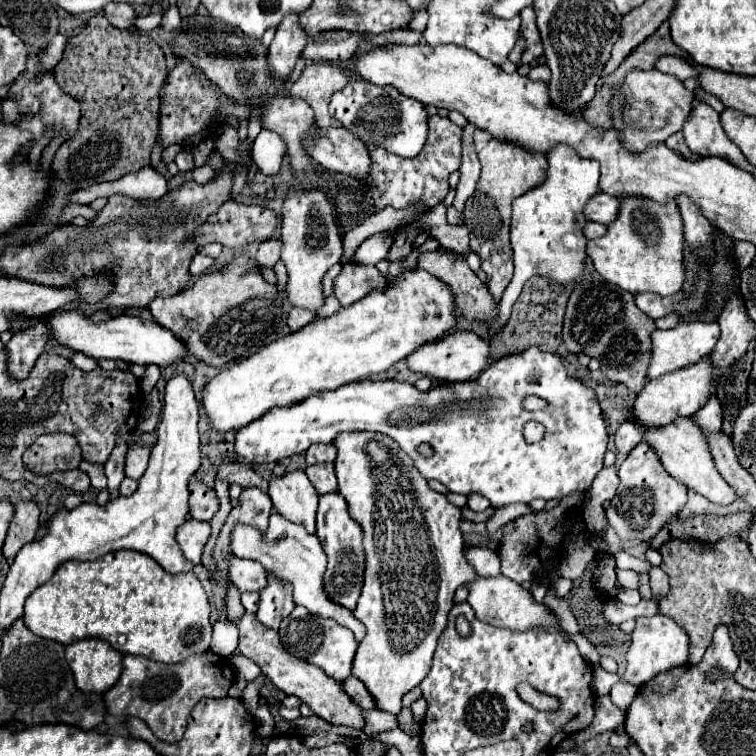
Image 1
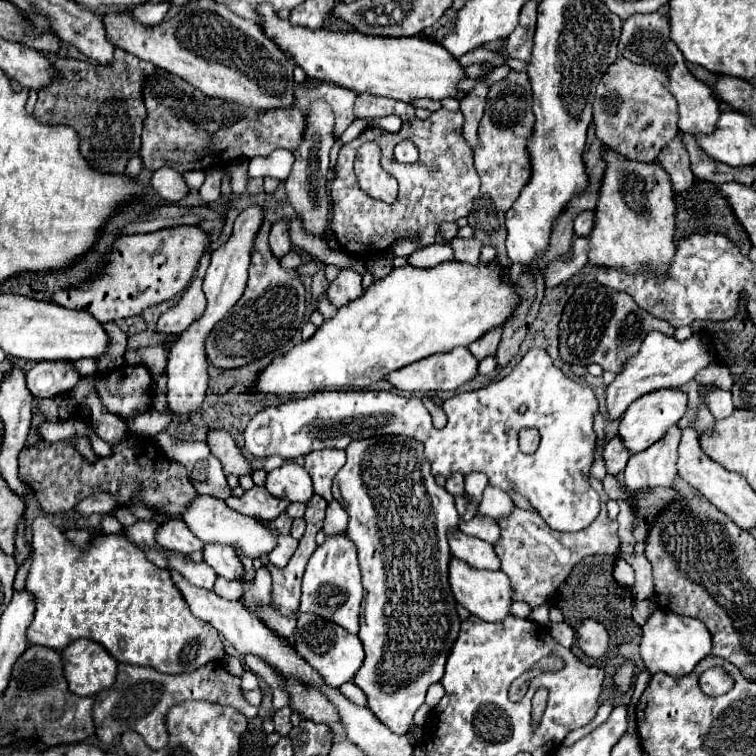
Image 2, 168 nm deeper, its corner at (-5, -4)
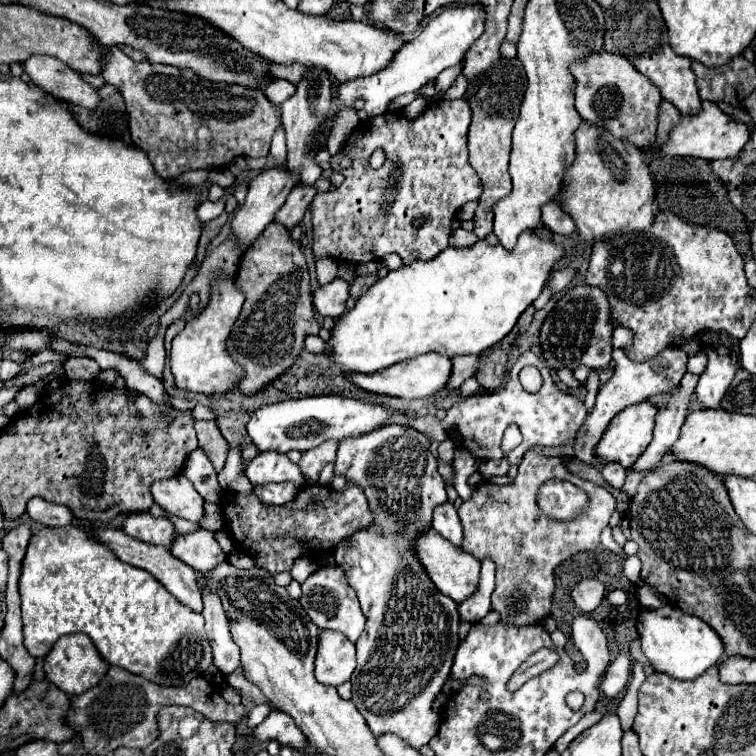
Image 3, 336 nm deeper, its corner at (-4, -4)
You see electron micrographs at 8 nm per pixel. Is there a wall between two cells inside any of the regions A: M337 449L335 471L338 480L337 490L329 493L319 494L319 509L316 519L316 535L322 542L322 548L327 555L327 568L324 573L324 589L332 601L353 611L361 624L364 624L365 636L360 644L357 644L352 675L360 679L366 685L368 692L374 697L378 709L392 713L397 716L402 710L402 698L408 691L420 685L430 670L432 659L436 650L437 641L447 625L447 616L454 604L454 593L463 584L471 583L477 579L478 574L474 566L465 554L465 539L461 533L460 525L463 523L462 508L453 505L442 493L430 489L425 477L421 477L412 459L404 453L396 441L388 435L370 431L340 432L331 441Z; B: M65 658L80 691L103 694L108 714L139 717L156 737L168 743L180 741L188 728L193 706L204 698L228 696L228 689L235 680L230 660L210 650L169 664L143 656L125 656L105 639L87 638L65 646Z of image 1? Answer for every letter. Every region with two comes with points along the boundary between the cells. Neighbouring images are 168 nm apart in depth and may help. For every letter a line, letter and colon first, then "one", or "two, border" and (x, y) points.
A: two, border (336, 490), (347, 503), (349, 513), (362, 527), (365, 568), (363, 584), (353, 612)
B: two, border (124, 655), (122, 657), (122, 670), (117, 680), (106, 692), (102, 693)

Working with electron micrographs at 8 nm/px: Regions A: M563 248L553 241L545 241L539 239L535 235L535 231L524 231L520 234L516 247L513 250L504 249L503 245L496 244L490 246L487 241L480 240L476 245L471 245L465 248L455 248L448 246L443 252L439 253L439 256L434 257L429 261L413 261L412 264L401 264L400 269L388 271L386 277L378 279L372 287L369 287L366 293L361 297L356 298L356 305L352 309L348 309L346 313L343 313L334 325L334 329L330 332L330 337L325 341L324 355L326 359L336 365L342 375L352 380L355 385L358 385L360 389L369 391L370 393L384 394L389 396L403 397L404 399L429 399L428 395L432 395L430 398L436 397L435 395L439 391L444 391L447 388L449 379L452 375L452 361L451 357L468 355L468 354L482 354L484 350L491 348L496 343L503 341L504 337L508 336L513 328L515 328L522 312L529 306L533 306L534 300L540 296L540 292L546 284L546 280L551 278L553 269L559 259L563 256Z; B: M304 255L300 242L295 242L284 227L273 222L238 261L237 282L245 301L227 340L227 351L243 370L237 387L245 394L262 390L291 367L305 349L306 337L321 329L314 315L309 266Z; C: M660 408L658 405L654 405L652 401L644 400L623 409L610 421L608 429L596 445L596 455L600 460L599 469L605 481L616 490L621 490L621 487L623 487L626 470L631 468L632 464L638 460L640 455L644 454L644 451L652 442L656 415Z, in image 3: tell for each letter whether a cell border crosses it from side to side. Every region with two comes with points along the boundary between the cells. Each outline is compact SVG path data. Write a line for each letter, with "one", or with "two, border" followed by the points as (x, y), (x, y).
A: two, border (450, 358), (435, 351), (425, 352), (377, 372), (354, 372), (348, 377)
B: one
C: two, border (600, 464), (609, 460), (617, 460), (626, 469)

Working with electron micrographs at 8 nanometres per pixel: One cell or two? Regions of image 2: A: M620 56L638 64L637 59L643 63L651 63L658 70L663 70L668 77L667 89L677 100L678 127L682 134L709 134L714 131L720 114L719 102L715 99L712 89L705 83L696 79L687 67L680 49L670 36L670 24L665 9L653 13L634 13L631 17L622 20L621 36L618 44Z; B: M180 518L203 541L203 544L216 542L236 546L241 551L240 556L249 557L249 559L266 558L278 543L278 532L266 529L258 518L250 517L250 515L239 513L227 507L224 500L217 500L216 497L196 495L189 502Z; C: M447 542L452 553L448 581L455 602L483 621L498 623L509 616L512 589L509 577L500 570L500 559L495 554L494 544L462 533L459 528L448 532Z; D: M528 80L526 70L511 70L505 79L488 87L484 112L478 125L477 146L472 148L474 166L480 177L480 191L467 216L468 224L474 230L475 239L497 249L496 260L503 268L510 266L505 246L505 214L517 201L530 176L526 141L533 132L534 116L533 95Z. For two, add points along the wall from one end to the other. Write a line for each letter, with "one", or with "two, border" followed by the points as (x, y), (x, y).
A: one
B: one
C: two, border (452, 556), (457, 556), (477, 568), (499, 570)
D: one

